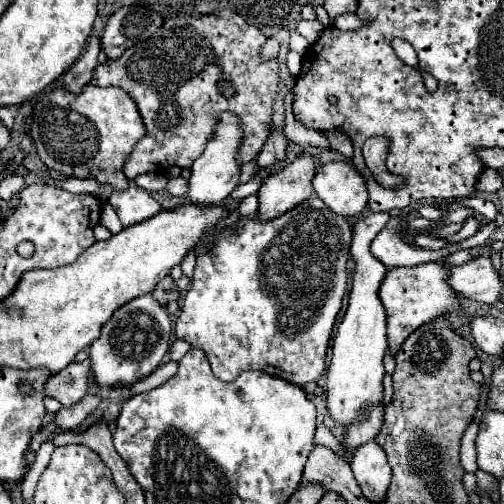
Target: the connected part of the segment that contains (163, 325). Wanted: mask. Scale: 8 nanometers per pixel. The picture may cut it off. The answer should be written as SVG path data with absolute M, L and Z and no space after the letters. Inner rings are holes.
M148 293L128 301L112 319L102 327L102 335L90 345L90 359L96 383L100 387L112 387L114 383L130 385L150 375L168 351L172 325L166 309Z

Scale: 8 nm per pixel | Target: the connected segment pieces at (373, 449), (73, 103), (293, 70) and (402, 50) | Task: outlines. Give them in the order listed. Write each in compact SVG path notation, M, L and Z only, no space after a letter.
M376 443L360 445L354 453L354 461L350 467L364 497L374 503L384 501L392 477L392 469L386 461L384 449Z
M86 85L84 93L80 95L72 95L64 87L58 87L52 93L44 95L34 107L32 129L30 129L30 137L36 145L36 151L48 169L68 177L92 177L100 183L118 185L118 189L128 187L128 179L124 175L124 163L132 153L134 145L144 137L144 133L146 129L140 119L140 113L136 111L132 99L124 95L124 91L120 91L118 87L100 89L92 85Z
M290 51L290 53L288 53L288 61L286 61L286 65L288 65L291 75L299 75L301 73L303 63L303 55L298 55L298 53L294 53L294 51Z
M397 38L392 41L392 47L404 63L411 67L417 67L418 57L412 45L402 39Z

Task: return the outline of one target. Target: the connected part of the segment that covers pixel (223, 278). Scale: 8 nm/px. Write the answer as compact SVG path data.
M310 197L308 201L300 203L296 209L292 209L292 211L288 211L288 213L284 213L284 215L280 215L280 217L268 221L268 223L260 223L258 219L248 219L244 223L244 227L240 227L240 223L238 223L234 229L230 229L226 233L220 233L216 237L214 247L208 247L206 253L198 257L196 269L194 269L194 281L192 281L192 285L190 285L186 297L184 297L184 307L182 307L180 317L176 321L176 329L174 329L176 337L182 339L182 341L188 341L196 349L202 349L208 355L208 361L212 365L214 375L222 381L234 381L242 371L248 371L248 369L258 369L258 371L264 371L268 375L286 379L286 381L296 383L296 385L318 381L318 377L324 371L330 333L332 333L336 315L340 311L342 297L348 289L346 263L350 259L350 243L352 243L352 227L348 225L348 221L342 215L336 215L334 211L330 211L324 205L324 201L318 199L318 197Z

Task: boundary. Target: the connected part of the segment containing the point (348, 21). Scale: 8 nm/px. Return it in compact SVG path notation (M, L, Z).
M340 15L334 21L334 27L342 29L342 31L352 31L352 29L358 29L358 27L366 24L368 23L358 19L356 15Z

